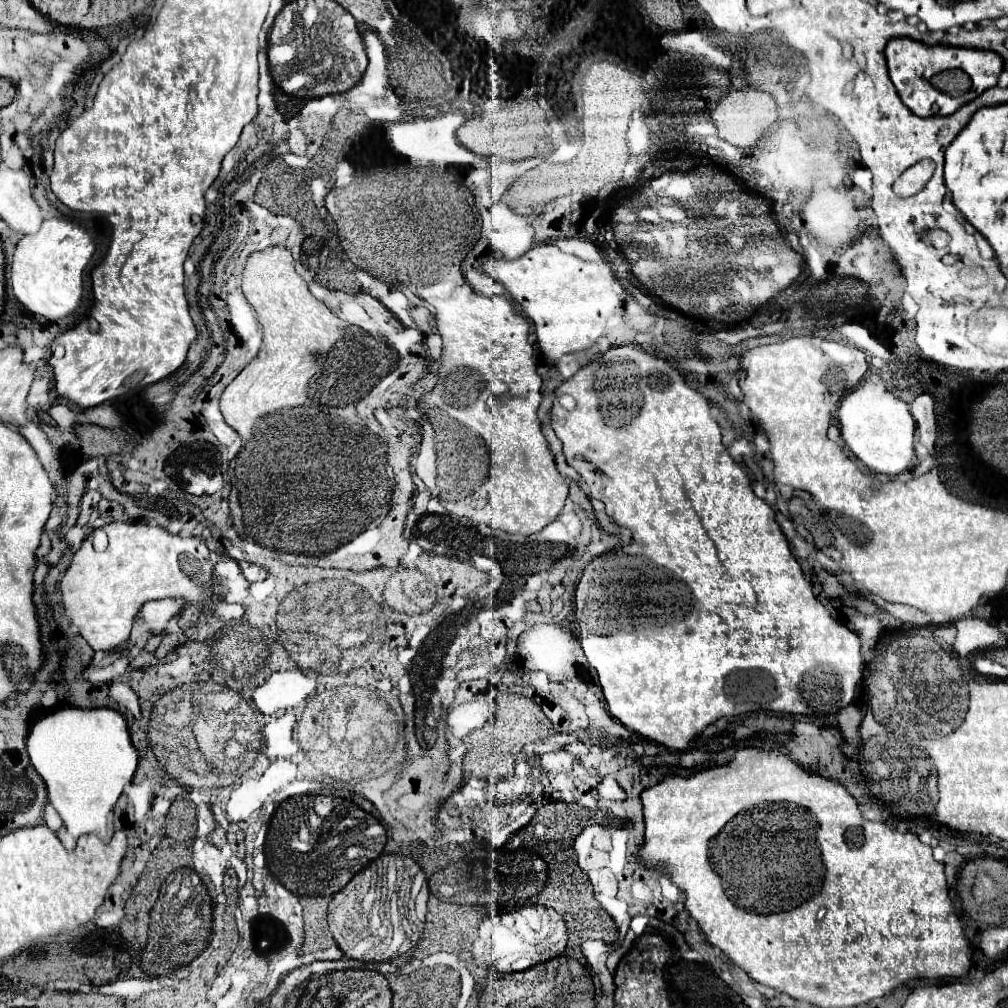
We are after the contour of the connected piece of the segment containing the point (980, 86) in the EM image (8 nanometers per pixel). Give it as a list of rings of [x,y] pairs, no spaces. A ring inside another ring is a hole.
[[[893,38],[887,48],[885,48],[885,58],[887,58],[887,66],[889,66],[889,76],[891,82],[897,88],[899,98],[903,100],[903,104],[915,114],[915,116],[923,116],[927,118],[931,114],[933,104],[939,106],[939,116],[949,116],[955,110],[959,110],[961,106],[965,106],[967,102],[971,102],[973,98],[977,98],[981,92],[985,92],[987,88],[993,88],[997,84],[997,76],[1003,70],[1003,60],[999,54],[995,52],[985,52],[985,50],[977,50],[977,48],[957,48],[957,46],[927,46],[923,42],[917,42],[913,38]]]

